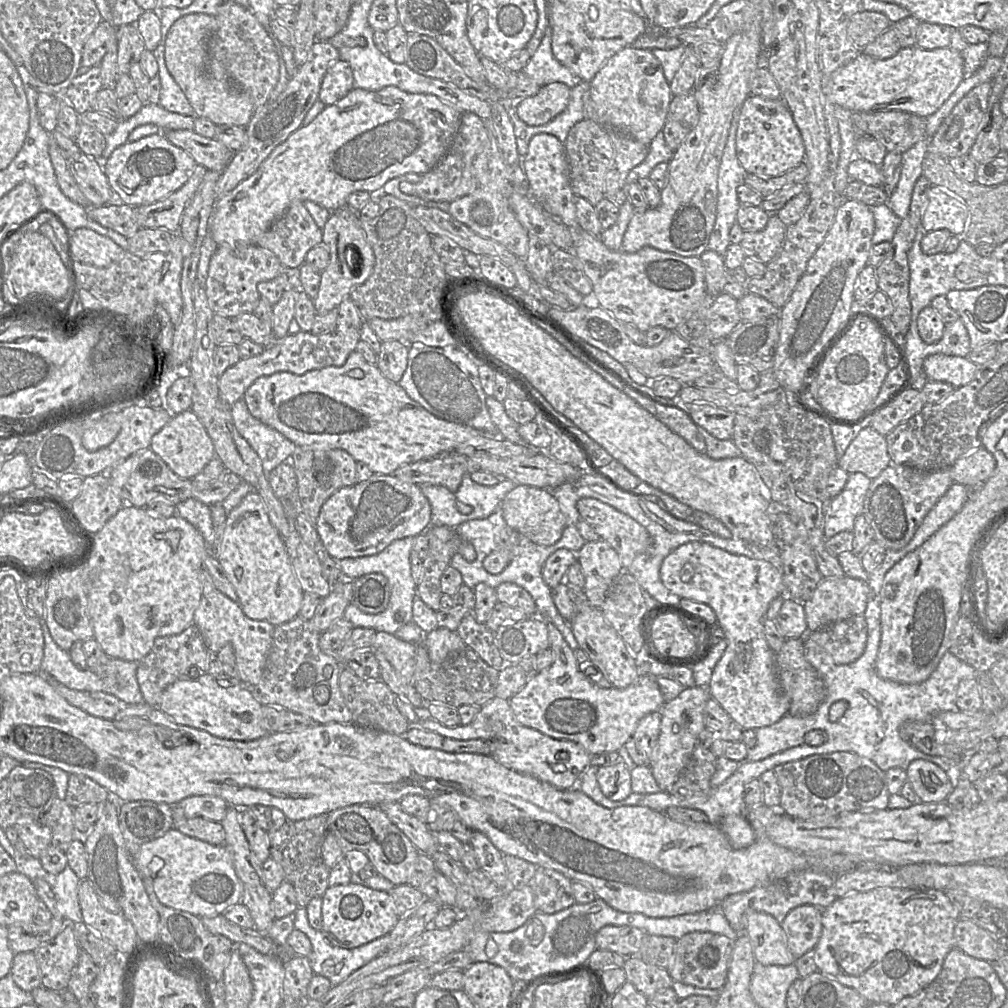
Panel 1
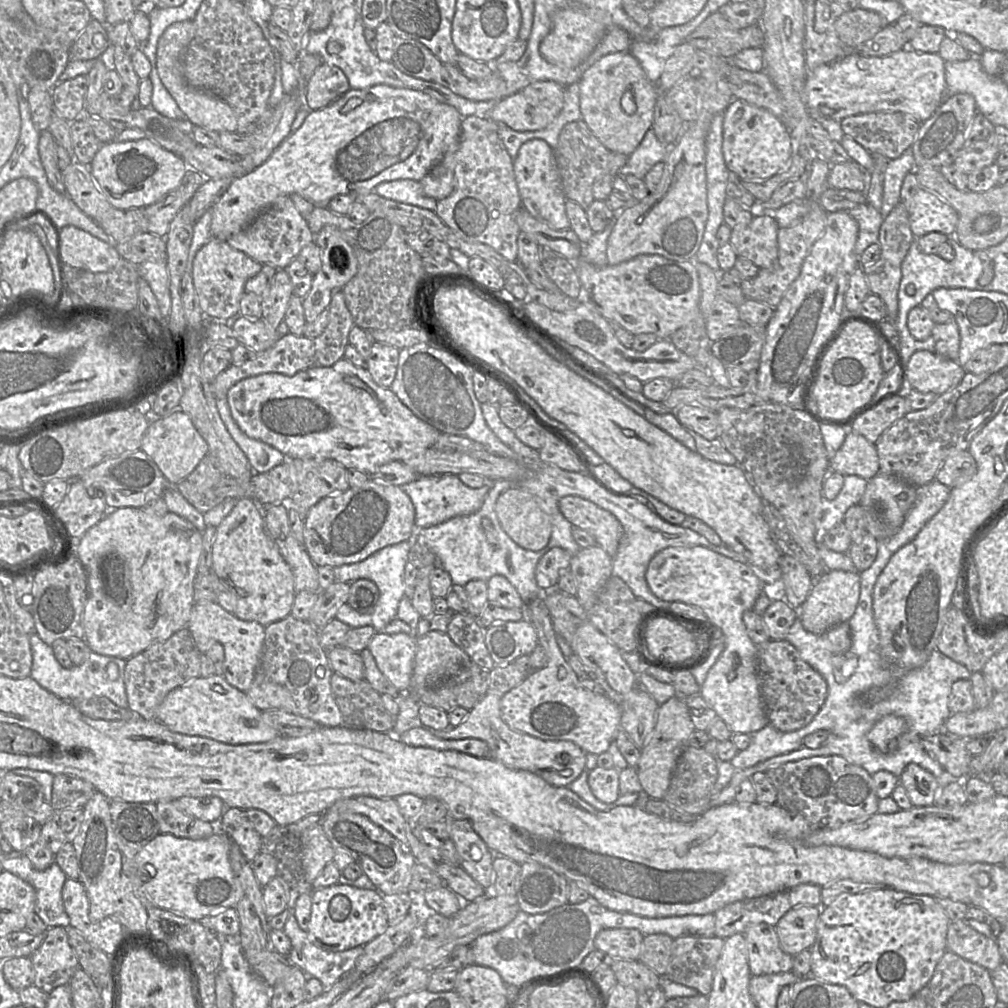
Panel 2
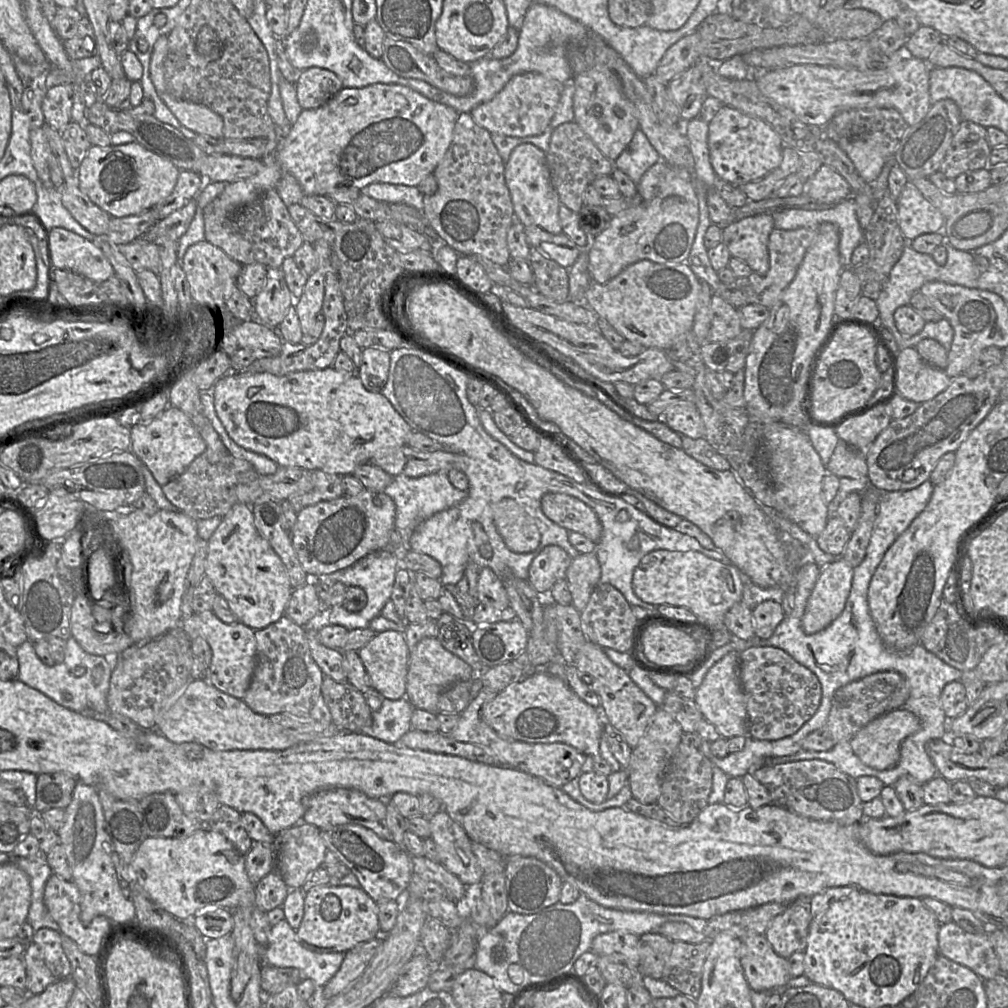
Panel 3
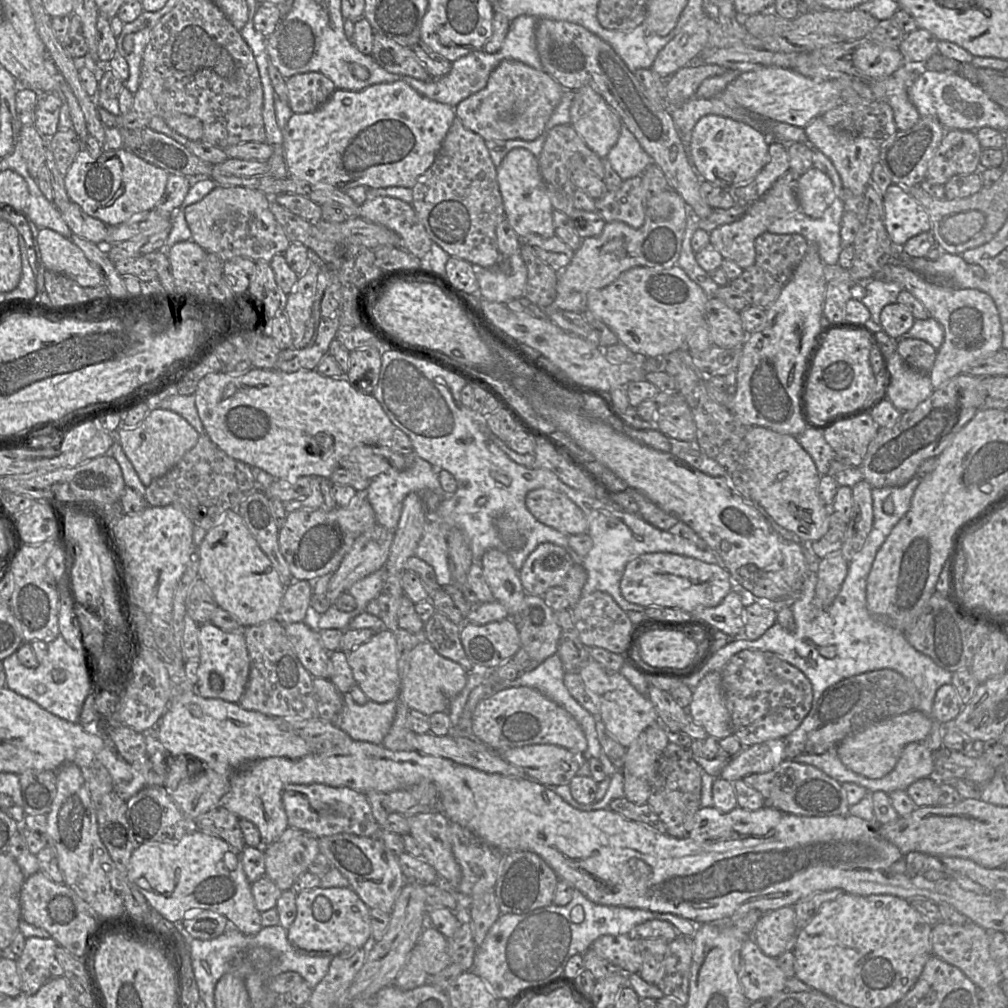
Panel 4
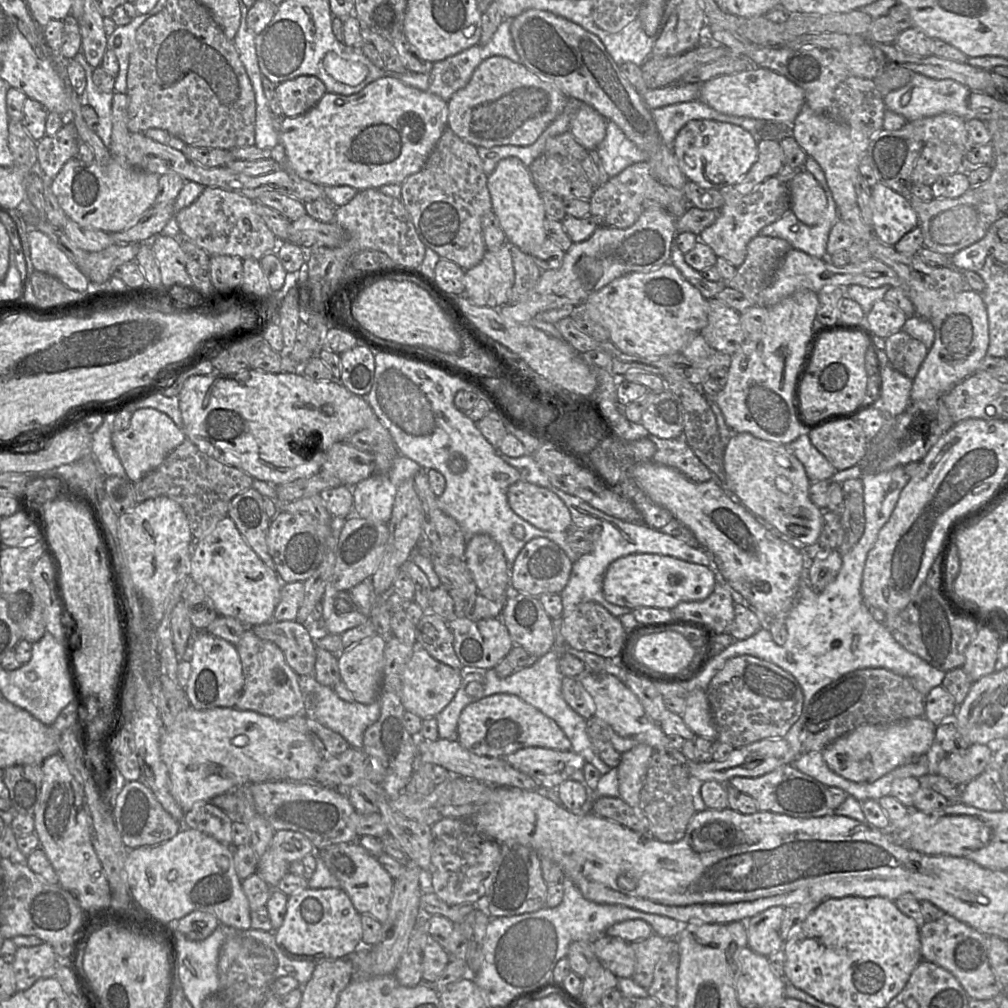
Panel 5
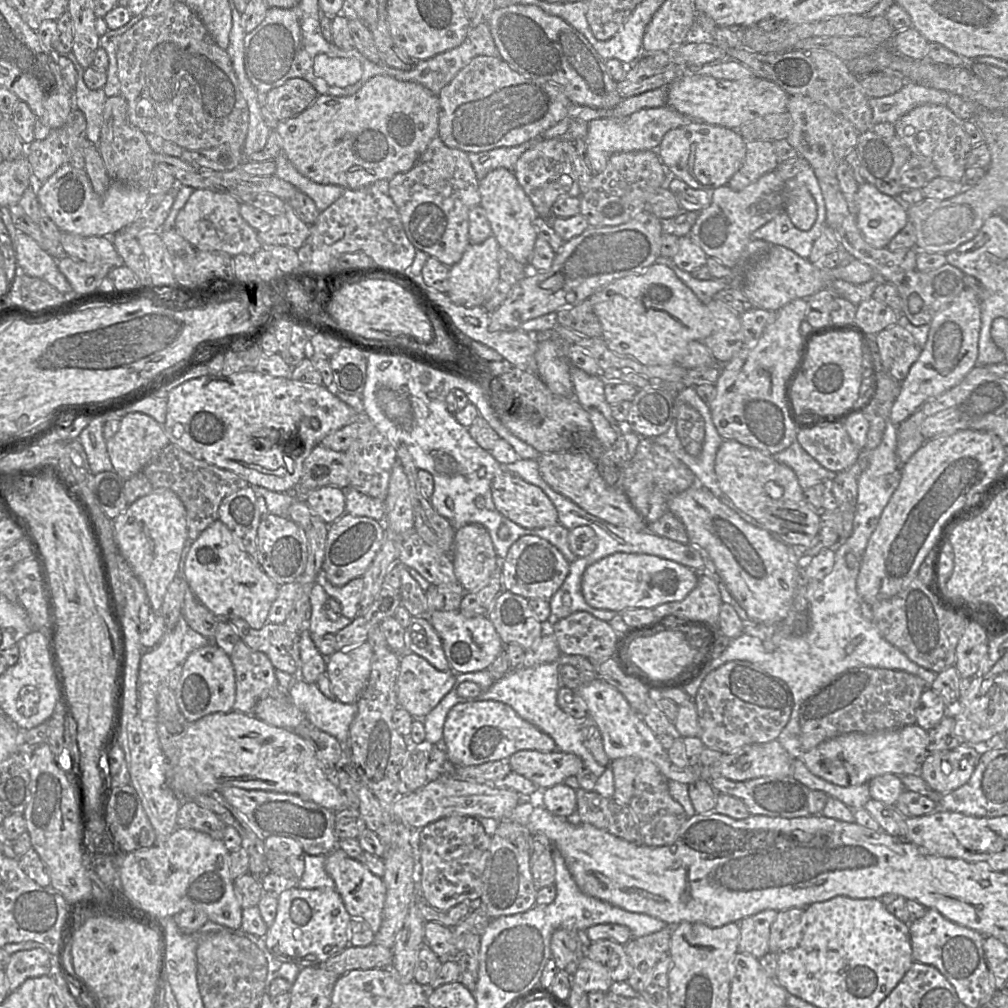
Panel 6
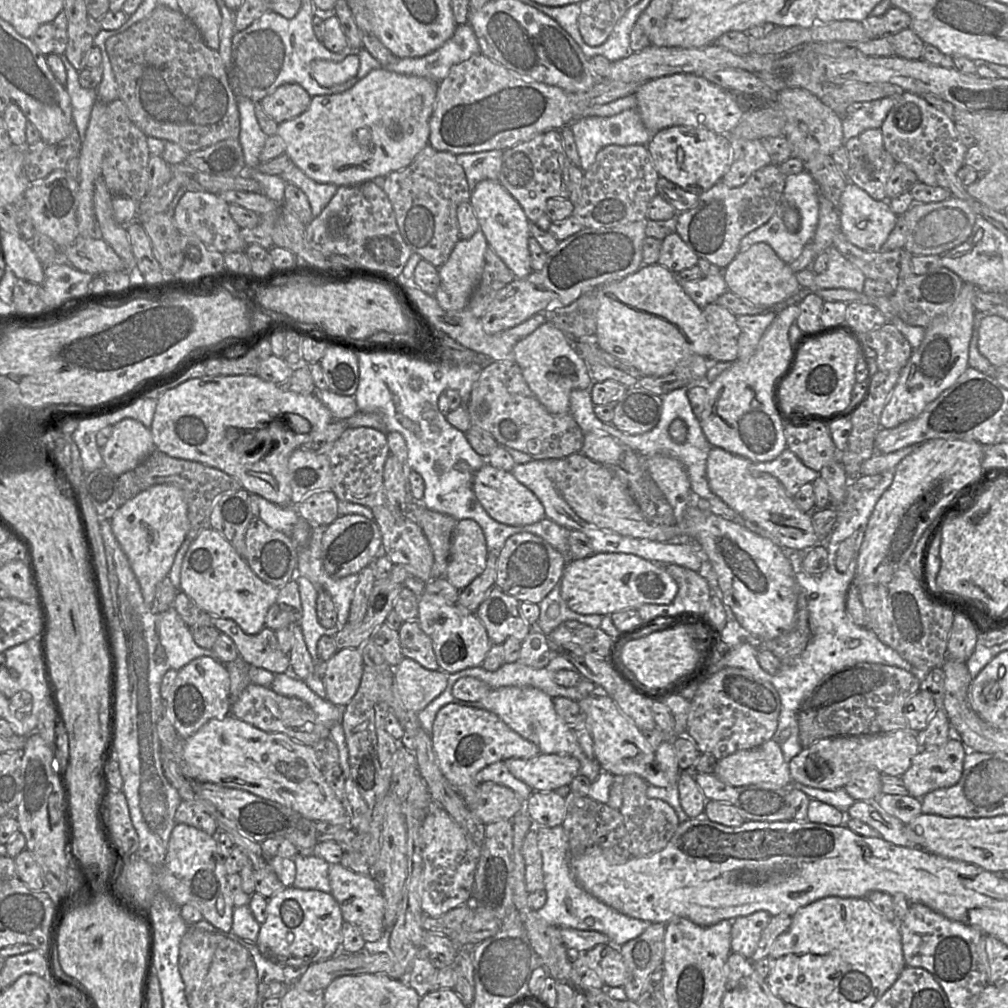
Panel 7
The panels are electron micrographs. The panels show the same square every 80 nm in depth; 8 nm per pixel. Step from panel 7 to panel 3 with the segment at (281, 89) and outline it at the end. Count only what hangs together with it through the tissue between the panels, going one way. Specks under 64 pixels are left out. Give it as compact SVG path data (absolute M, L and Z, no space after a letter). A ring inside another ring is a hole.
M319 67L301 71L295 87L302 110L319 108L343 88L336 74Z

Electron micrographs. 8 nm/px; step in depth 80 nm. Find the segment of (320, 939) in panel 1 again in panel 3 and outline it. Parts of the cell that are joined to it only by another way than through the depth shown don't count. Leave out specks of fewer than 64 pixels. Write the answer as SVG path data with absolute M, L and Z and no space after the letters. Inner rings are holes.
M285 919L271 927L267 945L263 948L263 964L281 968L296 968L303 977L315 983L317 990L323 988L337 973L344 958L345 953L343 952L318 953L309 950L297 935L296 930Z

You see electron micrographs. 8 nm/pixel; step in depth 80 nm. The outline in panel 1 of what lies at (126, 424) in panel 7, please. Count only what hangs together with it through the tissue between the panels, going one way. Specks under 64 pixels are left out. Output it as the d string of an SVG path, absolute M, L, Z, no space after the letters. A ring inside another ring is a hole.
M191 409L172 416L152 437L149 448L156 453L177 476L184 479L195 477L216 456L210 436Z

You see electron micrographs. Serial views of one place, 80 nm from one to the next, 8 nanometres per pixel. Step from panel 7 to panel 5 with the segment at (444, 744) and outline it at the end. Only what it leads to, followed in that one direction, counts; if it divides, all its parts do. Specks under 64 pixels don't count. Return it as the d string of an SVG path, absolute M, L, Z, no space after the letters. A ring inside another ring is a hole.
M498 693L468 704L458 720L456 740L468 751L505 757L526 747L570 751L571 743L557 723L513 694Z

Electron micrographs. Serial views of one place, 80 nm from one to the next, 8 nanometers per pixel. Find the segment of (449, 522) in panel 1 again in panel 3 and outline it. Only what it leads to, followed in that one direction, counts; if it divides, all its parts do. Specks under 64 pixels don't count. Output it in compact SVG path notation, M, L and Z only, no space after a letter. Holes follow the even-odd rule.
M437 472L420 477L397 475L393 478L390 484L382 490L392 499L395 505L395 530L397 530L400 534L404 534L404 540L412 530L416 529L427 518L459 504L467 497L468 492L455 488L450 483L446 473L447 472Z

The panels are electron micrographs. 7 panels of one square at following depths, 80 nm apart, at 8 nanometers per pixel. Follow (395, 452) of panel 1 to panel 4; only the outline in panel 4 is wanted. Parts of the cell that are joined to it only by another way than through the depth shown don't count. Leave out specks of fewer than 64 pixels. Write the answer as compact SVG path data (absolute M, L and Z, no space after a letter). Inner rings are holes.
M250 368L239 375L230 375L226 372L210 373L198 382L193 395L204 431L210 440L231 458L244 462L252 468L260 468L275 479L297 479L301 476L329 478L340 467L342 458L348 455L354 448L359 446L375 446L385 430L392 429L394 431L396 429L380 403L372 395L360 393L346 379L326 377L319 374L315 369L283 372L274 369Z

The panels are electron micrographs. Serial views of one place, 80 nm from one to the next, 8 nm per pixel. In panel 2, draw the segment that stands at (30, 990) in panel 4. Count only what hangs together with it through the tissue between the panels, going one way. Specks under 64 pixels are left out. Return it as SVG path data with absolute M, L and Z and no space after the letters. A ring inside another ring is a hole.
M51 927L41 945L30 956L35 979L33 985L46 993L69 984L79 963L68 941L65 927Z

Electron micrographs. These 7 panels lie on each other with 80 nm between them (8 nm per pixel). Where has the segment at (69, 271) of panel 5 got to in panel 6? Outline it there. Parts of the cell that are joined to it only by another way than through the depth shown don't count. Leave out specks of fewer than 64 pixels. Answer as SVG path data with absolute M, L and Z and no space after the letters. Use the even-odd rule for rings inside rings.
M19 231L12 244L18 268L23 274L45 280L61 293L71 293L71 285L58 269L57 260L32 237Z

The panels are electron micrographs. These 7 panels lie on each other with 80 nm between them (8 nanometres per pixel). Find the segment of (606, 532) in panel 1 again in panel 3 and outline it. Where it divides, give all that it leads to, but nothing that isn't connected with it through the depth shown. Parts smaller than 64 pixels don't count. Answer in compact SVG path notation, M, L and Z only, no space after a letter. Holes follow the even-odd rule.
M547 493L540 500L543 514L552 522L577 532L593 543L600 540L602 526L596 513L579 499L561 493Z

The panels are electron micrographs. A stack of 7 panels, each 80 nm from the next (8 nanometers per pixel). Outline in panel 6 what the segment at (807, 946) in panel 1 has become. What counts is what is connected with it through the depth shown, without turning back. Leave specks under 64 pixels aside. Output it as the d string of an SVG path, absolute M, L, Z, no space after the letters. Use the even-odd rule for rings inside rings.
M767 909L742 919L738 951L758 959L769 952L770 928L777 915L776 910Z

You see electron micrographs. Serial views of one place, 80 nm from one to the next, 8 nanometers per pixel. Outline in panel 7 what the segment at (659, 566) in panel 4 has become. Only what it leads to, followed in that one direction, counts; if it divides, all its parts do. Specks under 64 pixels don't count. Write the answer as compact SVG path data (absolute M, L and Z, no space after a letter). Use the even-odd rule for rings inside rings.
M598 553L573 559L563 570L558 584L560 594L572 611L583 615L611 615L625 609L636 610L645 604L669 605L678 585L663 565L626 553Z

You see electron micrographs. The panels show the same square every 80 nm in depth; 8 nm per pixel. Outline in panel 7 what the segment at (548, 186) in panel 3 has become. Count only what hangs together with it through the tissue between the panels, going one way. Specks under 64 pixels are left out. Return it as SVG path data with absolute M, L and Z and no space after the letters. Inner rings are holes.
M496 179L479 182L469 200L477 216L480 230L488 246L513 271L515 279L522 279L532 272L528 241L531 237L530 222L519 202Z

